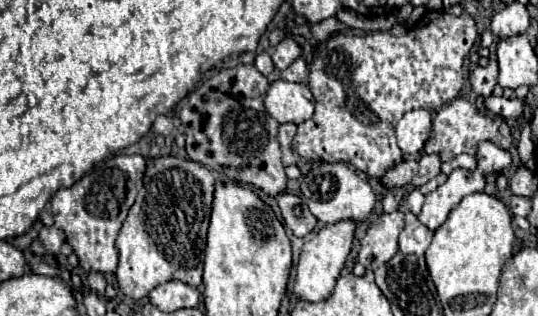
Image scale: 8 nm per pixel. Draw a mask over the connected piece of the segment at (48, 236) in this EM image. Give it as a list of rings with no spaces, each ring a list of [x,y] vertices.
[[[50,227],[50,229],[42,229],[40,231],[40,239],[42,239],[42,243],[44,243],[44,247],[48,249],[48,251],[52,251],[52,253],[60,253],[60,247],[62,247],[62,243],[66,241],[66,237],[64,237],[64,233],[62,233],[62,229],[58,229],[58,227]]]

